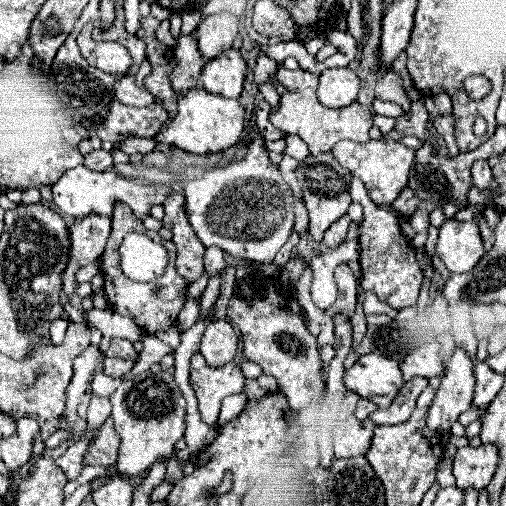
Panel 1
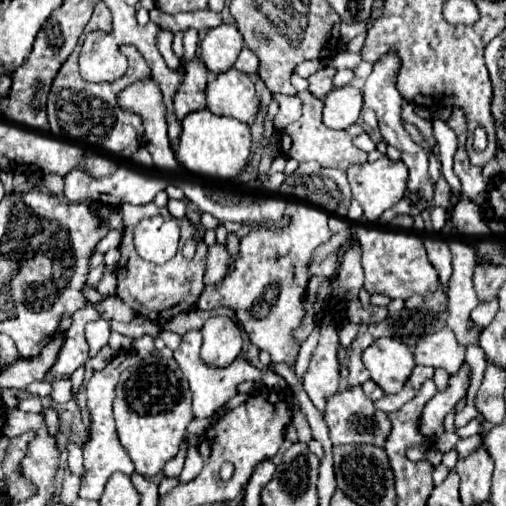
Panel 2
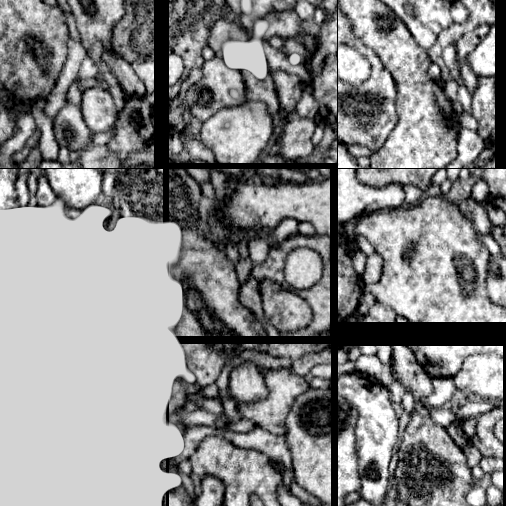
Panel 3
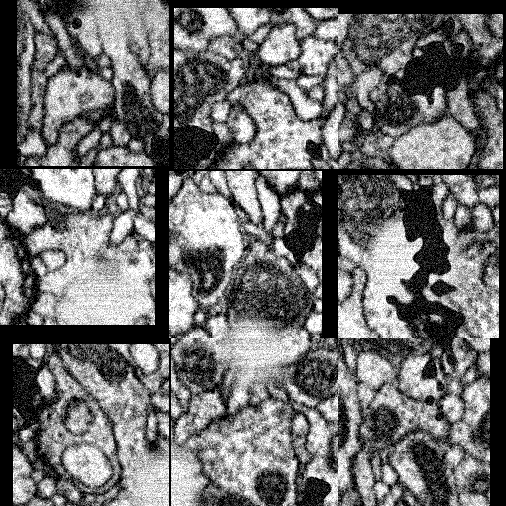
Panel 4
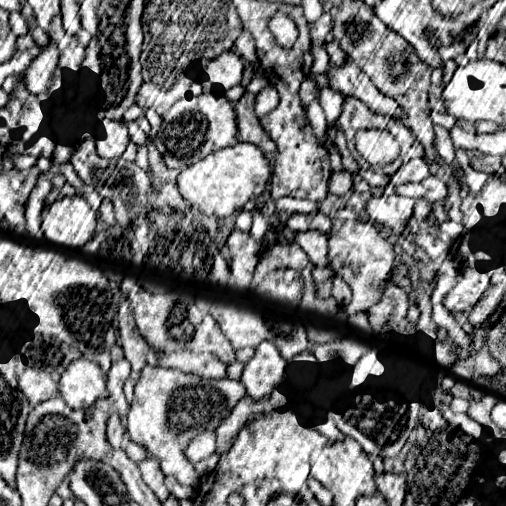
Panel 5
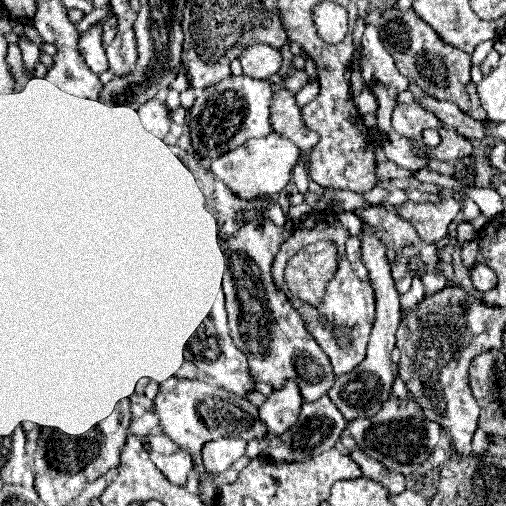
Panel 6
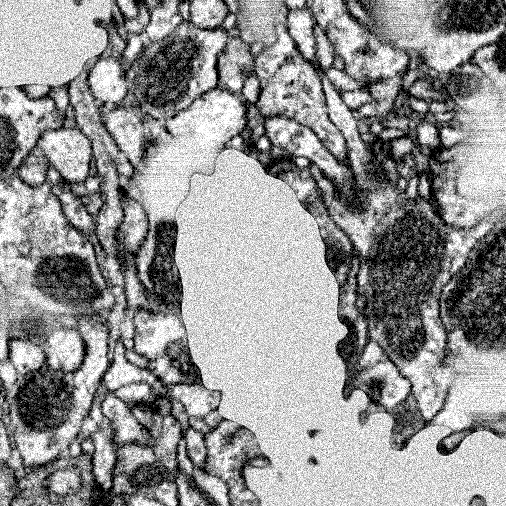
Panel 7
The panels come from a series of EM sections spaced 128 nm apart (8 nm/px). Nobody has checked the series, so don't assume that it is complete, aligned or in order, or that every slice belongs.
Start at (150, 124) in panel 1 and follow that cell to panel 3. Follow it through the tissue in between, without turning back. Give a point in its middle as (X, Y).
(364, 115)

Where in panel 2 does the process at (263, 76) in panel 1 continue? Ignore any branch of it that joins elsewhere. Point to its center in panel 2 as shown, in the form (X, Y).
(290, 110)

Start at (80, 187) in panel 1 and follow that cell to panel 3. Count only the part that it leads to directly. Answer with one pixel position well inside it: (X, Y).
(250, 208)

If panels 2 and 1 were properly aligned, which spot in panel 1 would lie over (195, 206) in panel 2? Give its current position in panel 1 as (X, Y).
(190, 233)

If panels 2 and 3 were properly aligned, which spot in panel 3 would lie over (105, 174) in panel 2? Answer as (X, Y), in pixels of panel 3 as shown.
(367, 183)

